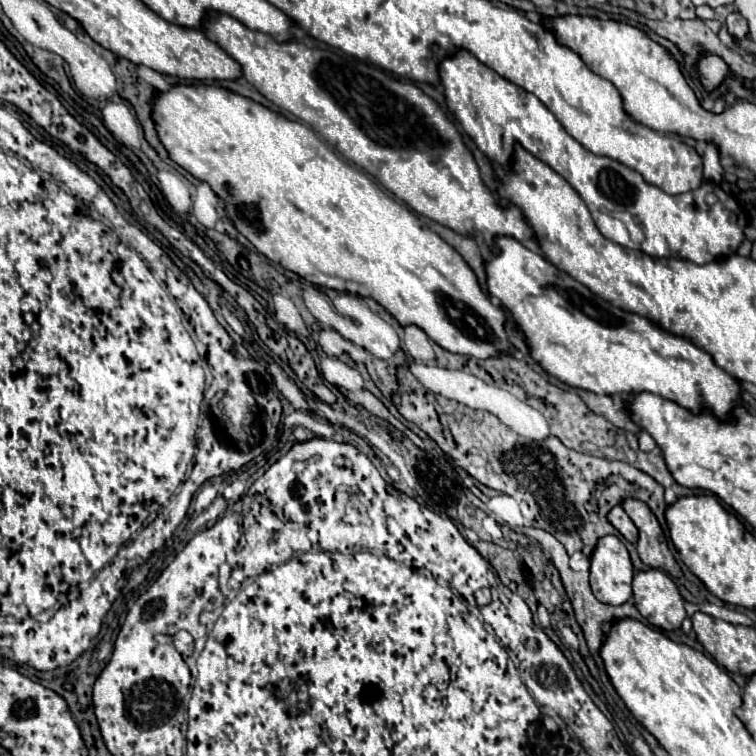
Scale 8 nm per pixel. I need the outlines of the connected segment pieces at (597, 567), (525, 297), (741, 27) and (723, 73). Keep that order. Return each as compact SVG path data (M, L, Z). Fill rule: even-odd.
M615 535L597 541L591 555L591 591L601 603L623 605L631 599L633 565L629 551Z
M497 235L493 239L497 247L497 255L485 261L487 273L487 291L491 297L497 297L501 305L511 313L517 329L523 333L525 343L531 351L531 357L555 379L567 383L571 387L587 389L599 395L631 395L649 391L669 401L675 401L689 411L701 411L703 407L711 409L719 419L727 419L731 407L741 405L741 387L739 383L727 375L721 367L717 367L703 349L695 347L689 339L671 335L649 319L623 311L595 293L591 293L585 285L575 281L571 275L559 271L551 265L541 253L535 253L521 245L517 239L507 235Z
M733 11L729 17L727 17L727 31L735 37L735 39L745 39L745 35L747 35L747 21L737 13L737 11Z
M707 55L701 59L699 63L699 75L701 75L701 83L705 85L705 89L715 89L729 73L729 67L725 65L725 61L717 55Z

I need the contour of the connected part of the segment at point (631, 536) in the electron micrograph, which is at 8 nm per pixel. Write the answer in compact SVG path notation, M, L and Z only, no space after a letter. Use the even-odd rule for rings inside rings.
M613 507L613 509L611 509L611 515L609 515L609 521L611 521L611 525L613 525L627 541L637 543L637 539L639 539L637 527L635 527L635 523L631 521L631 517L623 511L623 507Z

